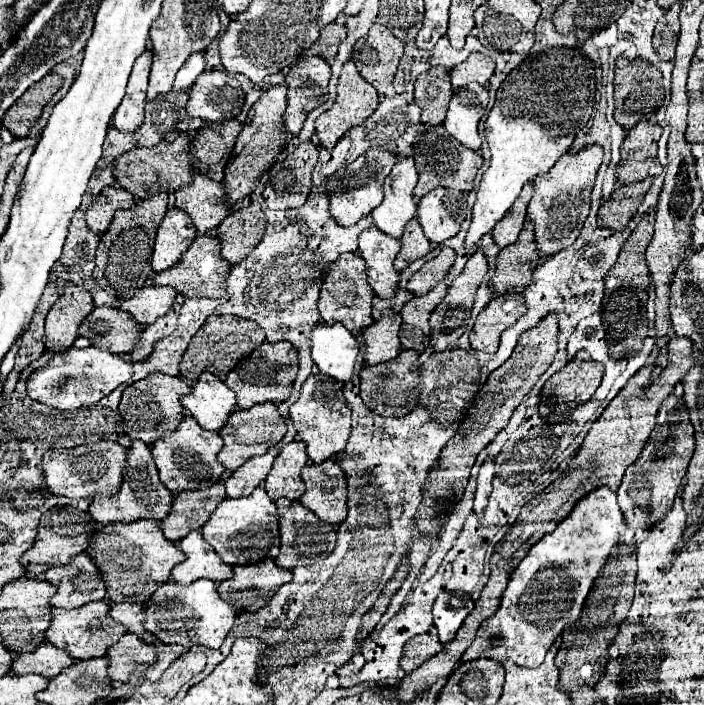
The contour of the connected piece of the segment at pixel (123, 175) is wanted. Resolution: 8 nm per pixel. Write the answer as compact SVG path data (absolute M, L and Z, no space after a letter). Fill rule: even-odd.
M180 133L172 143L160 141L154 147L132 147L128 153L122 153L112 163L112 175L116 177L116 183L124 187L134 197L144 197L146 193L166 191L174 193L178 187L188 185L192 181L192 163L190 163L190 139L186 133Z

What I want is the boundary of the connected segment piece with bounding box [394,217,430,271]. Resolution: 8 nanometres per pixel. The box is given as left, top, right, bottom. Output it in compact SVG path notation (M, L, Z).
M416 217L412 221L408 221L400 241L402 241L402 247L400 247L400 253L396 255L396 261L394 261L396 271L402 271L410 261L424 257L430 251L430 241L426 239Z

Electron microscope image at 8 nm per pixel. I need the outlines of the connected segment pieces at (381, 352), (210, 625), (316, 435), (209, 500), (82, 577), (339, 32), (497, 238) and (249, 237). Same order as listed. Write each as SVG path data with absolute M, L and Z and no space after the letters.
M386 311L378 321L368 325L368 329L362 331L364 343L366 343L366 363L376 365L388 359L394 359L400 353L400 315Z
M208 579L192 581L192 585L178 585L178 583L164 583L156 589L156 593L144 603L144 629L152 633L160 643L180 643L184 647L192 645L206 645L218 649L228 635L238 609L228 605L220 599L216 591L216 583Z
M316 373L310 375L300 389L300 397L290 405L290 419L298 431L298 437L306 443L306 451L312 463L322 463L324 459L340 453L350 437L350 407L342 397L342 383L332 381L332 377Z
M220 481L208 489L196 489L196 491L174 495L172 513L168 513L164 521L160 521L164 535L170 541L178 541L188 531L200 529L224 497L226 497L226 491Z
M86 553L72 557L68 565L50 567L44 573L44 579L58 589L50 601L54 607L74 609L88 601L100 601L106 597L104 579Z
M328 23L322 31L316 43L310 45L310 49L306 51L308 57L312 55L320 55L326 61L332 61L338 53L338 45L340 41L346 37L346 27L342 23Z
M532 183L524 185L524 193L520 193L520 197L516 199L516 205L512 205L512 209L508 211L508 217L504 217L504 221L500 221L494 227L492 239L500 249L512 245L518 239L518 233L526 219L526 205L528 205L530 197L532 197Z
M250 203L244 209L234 209L218 227L218 237L222 251L220 255L230 265L236 265L246 259L246 255L262 239L266 227L264 213L258 203Z

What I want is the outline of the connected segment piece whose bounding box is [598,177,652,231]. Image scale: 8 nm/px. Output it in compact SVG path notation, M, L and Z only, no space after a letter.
M652 177L638 181L638 183L630 183L630 185L622 185L620 189L616 189L608 201L602 203L600 211L598 211L598 225L604 225L604 229L626 229L628 221L632 219L632 215L636 213L642 197L646 195L646 191L650 189Z

